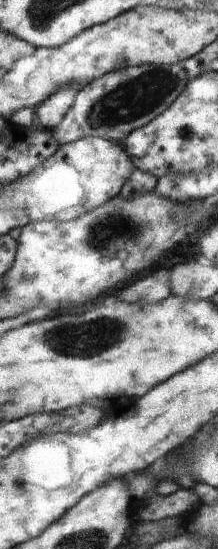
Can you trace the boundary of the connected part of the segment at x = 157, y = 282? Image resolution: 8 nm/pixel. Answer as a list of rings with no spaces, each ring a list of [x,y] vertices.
[[[161,269],[147,277],[134,281],[116,293],[124,303],[155,304],[160,303],[171,294],[171,270]]]

